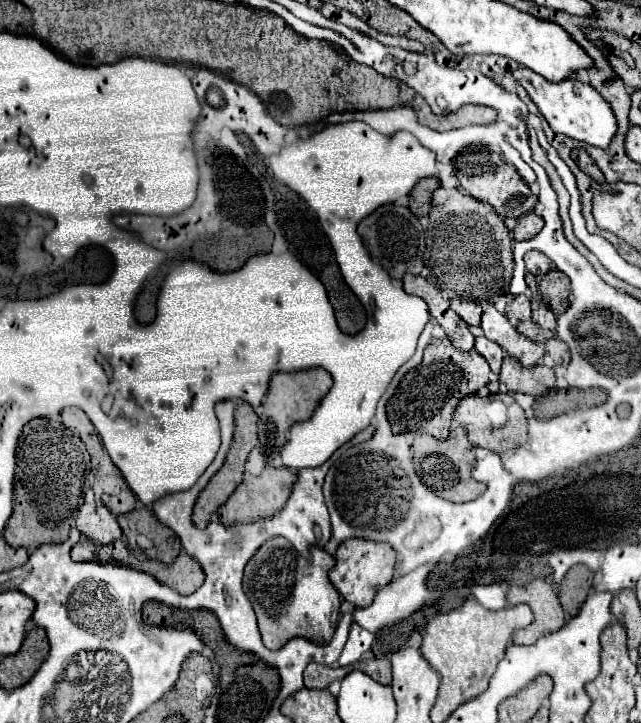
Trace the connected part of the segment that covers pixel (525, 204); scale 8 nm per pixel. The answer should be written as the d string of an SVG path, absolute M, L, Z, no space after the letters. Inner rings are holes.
M479 150L479 154L475 154L475 164L463 164L467 160L469 158L465 156L465 152L455 156L453 158L453 170L455 170L455 176L457 176L461 188L469 196L473 196L475 200L491 204L493 210L501 218L519 218L519 216L523 216L523 214L533 210L535 198L533 198L529 186L521 180L521 176L517 174L515 166L503 162L501 154L495 154L491 150Z

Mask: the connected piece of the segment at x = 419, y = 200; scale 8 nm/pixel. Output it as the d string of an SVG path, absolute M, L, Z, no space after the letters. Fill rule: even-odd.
M423 178L423 180L419 180L417 186L409 194L409 210L415 216L425 216L427 210L429 210L431 194L437 188L439 188L439 180L437 178Z

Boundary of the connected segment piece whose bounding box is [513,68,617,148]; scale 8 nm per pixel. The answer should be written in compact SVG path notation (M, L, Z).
M517 68L513 70L515 80L527 90L529 98L535 102L543 118L549 122L553 132L565 134L569 138L587 142L597 148L607 148L611 138L617 132L617 120L613 116L611 106L603 100L603 96L589 84L583 84L575 78L561 80L561 84L553 84L551 80L545 80L545 76L539 76L537 72L529 68Z

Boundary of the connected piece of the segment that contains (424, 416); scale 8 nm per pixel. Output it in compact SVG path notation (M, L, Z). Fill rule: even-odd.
M447 338L431 340L425 348L423 362L405 374L395 394L387 400L387 418L393 428L393 434L413 430L431 434L437 440L449 438L449 424L459 400L477 394L483 386L487 386L489 372L491 368L487 360L475 350L461 352ZM445 370L449 374L445 374Z

